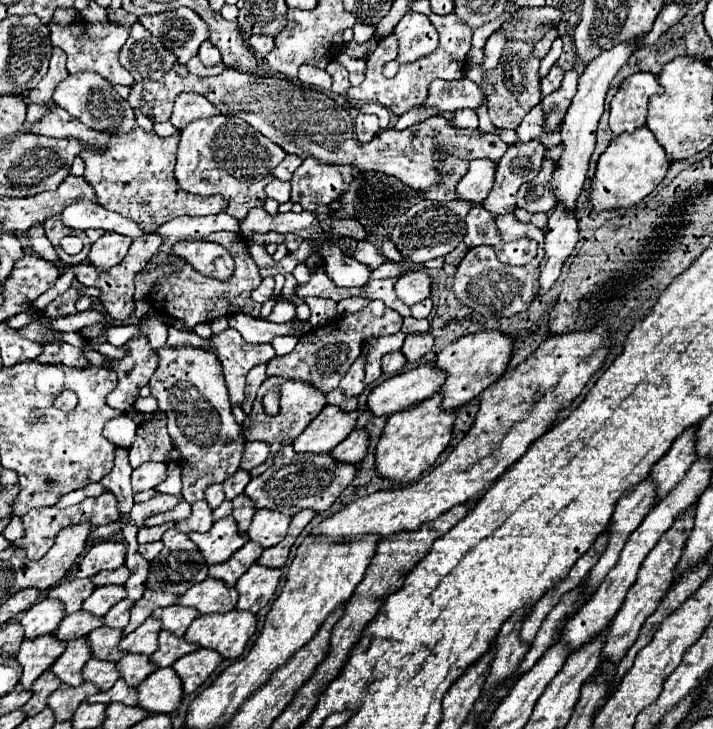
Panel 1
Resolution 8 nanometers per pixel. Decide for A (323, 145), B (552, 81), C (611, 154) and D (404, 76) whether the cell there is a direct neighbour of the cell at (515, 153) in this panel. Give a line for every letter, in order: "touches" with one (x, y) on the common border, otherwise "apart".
A: touches (502, 156)
B: apart
C: apart
D: apart

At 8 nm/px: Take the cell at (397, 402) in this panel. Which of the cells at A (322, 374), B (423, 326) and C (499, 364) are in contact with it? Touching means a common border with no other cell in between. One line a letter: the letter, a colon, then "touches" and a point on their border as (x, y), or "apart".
A: apart
B: apart
C: touches (442, 376)

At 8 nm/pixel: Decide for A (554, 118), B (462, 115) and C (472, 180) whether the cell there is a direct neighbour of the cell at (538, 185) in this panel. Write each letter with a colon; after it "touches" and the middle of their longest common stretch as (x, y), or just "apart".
A: apart
B: apart
C: apart

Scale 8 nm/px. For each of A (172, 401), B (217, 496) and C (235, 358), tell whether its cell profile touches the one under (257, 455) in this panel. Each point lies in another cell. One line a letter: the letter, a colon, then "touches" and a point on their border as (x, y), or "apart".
A: touches (242, 454)
B: apart
C: apart

